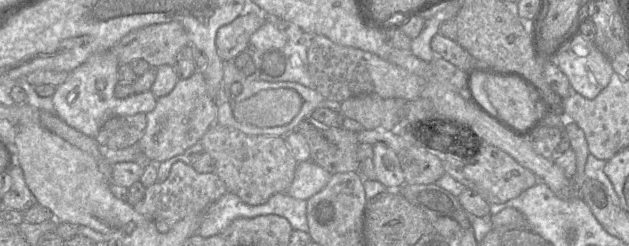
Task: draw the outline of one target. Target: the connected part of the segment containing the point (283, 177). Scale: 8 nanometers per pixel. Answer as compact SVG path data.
M214 123L201 139L203 152L208 153L215 162L215 173L221 178L231 192L249 205L266 203L277 193L287 193L290 188L298 161L287 146L284 137L265 135L246 135L243 132Z

